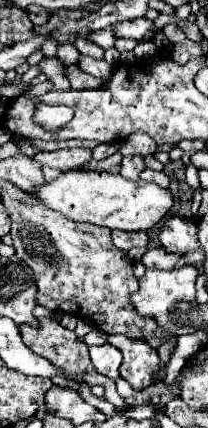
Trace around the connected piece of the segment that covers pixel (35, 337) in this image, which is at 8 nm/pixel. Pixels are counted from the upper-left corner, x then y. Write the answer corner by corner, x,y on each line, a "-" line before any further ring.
39,317
39,329
31,327
31,325
21,325
21,337
23,337
23,343
37,355
49,359
51,363
55,363
57,367
65,369
67,373
71,375
77,375
79,379
83,379
85,383
89,385
103,385
105,387
105,399
111,401
113,405
117,407
127,407
127,403
121,399
121,395
117,393
115,389
115,381
99,375
95,371
95,367
91,365
91,357
89,357
89,351
87,351
87,343
77,339
75,331
69,331
65,329
57,319
51,319
51,317

